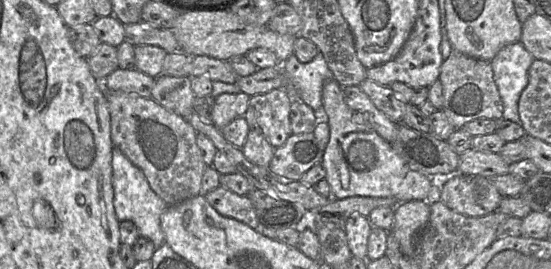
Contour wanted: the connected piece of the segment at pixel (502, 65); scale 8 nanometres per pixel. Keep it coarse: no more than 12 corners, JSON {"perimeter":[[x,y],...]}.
{"perimeter":[[519,41],[490,61],[505,120],[518,101],[534,57]]}

